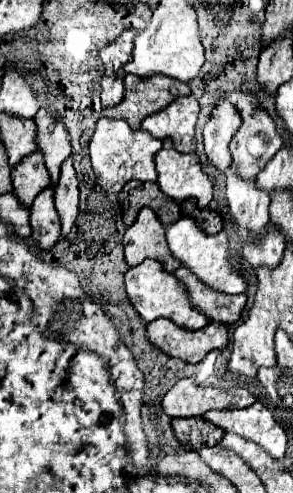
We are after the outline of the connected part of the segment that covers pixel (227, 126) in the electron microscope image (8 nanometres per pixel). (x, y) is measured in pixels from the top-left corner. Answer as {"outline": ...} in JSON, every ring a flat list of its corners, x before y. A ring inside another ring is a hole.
{"outline":[[222,99,214,107,210,121,204,125,204,153,220,173,224,173,232,163,228,145,238,127,240,115,236,111,236,105,232,105,228,99]]}

